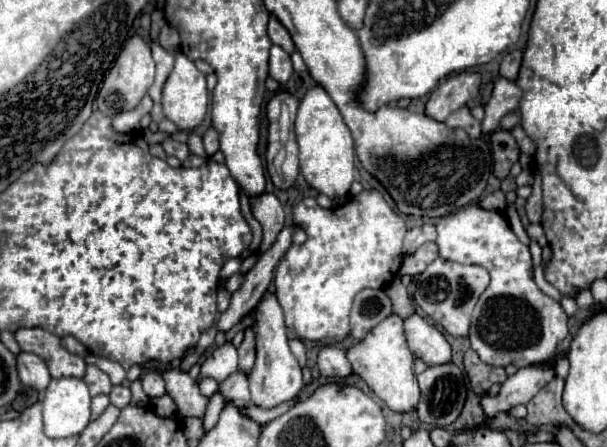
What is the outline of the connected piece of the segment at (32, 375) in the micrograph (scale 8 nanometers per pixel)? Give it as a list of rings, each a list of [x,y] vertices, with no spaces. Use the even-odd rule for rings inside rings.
[[[20,352],[16,356],[16,368],[20,372],[20,380],[24,386],[32,386],[38,392],[46,390],[46,386],[50,384],[50,374],[48,368],[44,364],[44,360],[40,360],[36,354],[28,354],[28,352]]]

